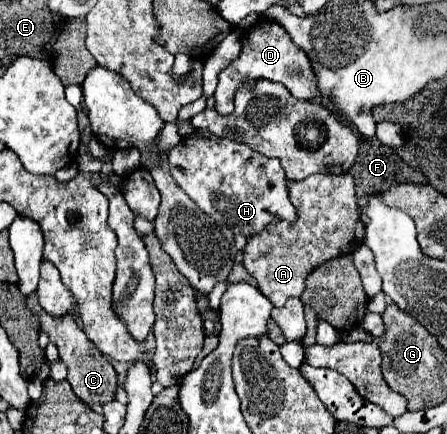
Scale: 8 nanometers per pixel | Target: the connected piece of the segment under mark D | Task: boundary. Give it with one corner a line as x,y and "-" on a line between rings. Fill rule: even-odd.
259,20
259,24
255,24
251,30
241,34
243,40
243,52
241,56
231,62
221,74
219,74
219,84
217,90
213,94
215,98
215,110
223,116
233,112
233,98
235,98
235,88
239,84
243,84
247,78
269,78
275,82
281,82
295,98
303,98
303,100
313,100
319,98
317,92
317,80
311,74
311,64
309,58
303,50
299,50
291,38
287,36
287,32
269,20

